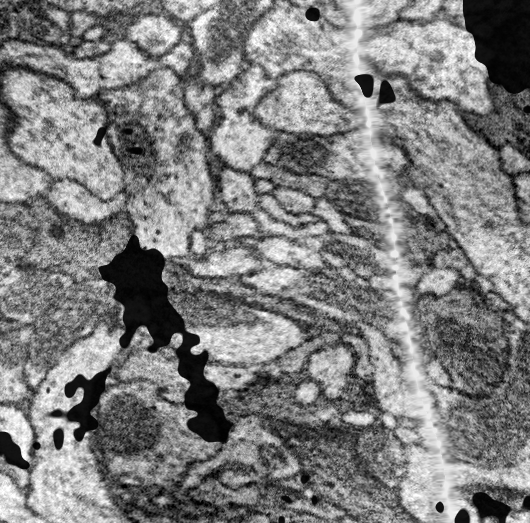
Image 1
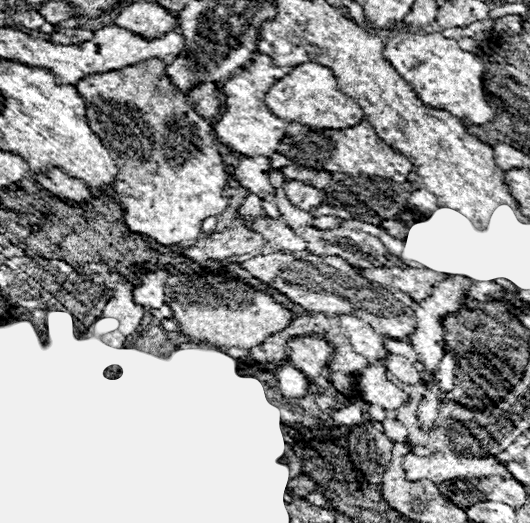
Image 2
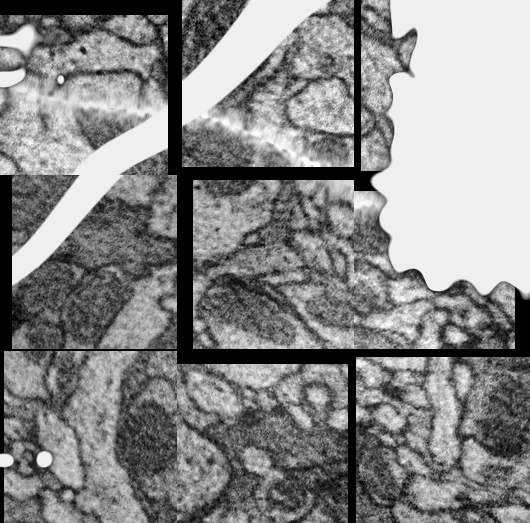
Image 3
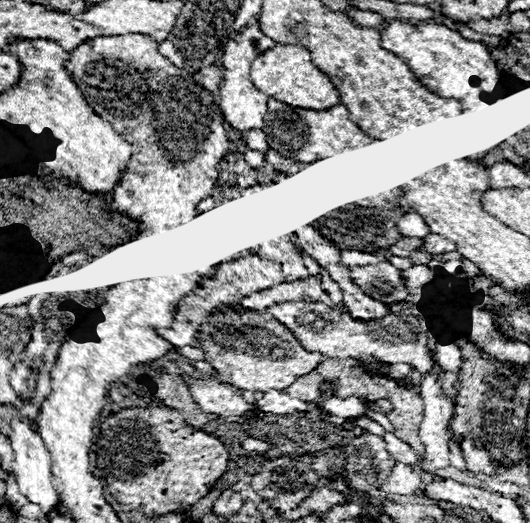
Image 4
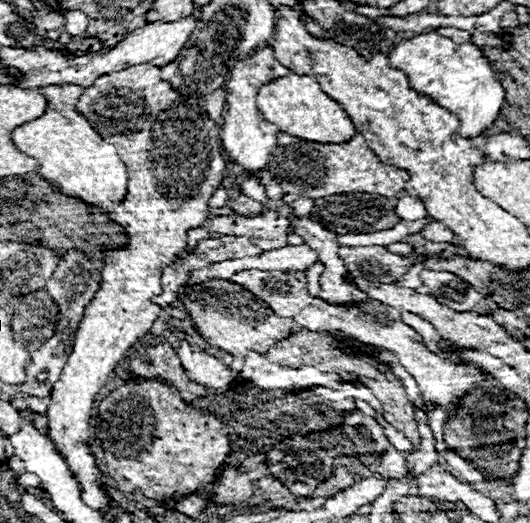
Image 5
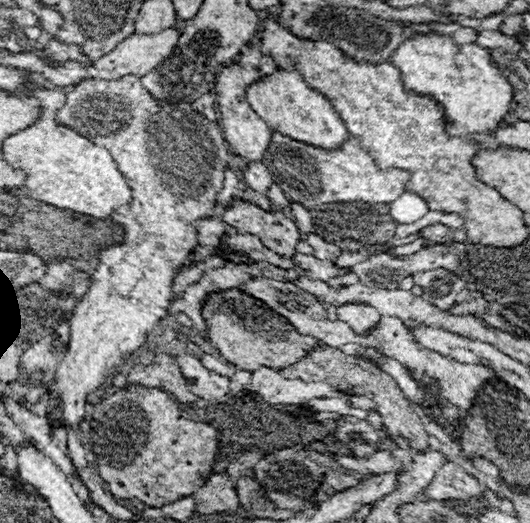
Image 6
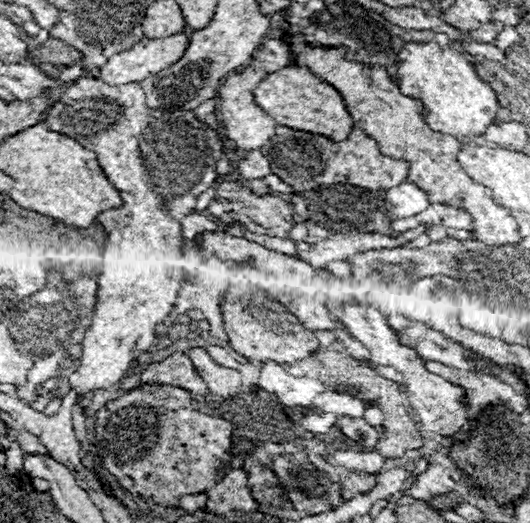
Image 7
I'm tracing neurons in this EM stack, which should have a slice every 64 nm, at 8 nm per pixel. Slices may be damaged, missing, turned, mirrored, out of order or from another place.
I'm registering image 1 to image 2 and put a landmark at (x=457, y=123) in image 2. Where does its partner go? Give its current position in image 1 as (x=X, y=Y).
(x=462, y=120)

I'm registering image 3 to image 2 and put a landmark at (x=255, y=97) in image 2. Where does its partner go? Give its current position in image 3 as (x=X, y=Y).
(x=276, y=111)

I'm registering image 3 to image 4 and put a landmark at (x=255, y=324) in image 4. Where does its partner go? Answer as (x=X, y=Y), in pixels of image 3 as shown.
(x=261, y=300)

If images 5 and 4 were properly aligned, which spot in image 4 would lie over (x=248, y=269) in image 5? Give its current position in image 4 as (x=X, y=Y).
(x=279, y=304)

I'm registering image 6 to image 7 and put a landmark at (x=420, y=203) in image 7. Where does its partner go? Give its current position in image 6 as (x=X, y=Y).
(x=421, y=211)

